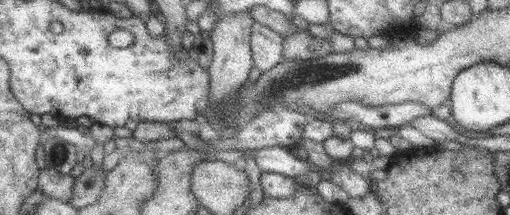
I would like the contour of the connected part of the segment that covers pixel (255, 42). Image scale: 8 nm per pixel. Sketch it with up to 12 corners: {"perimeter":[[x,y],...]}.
{"perimeter":[[258,22],[250,46],[260,71],[285,58],[285,38]]}

